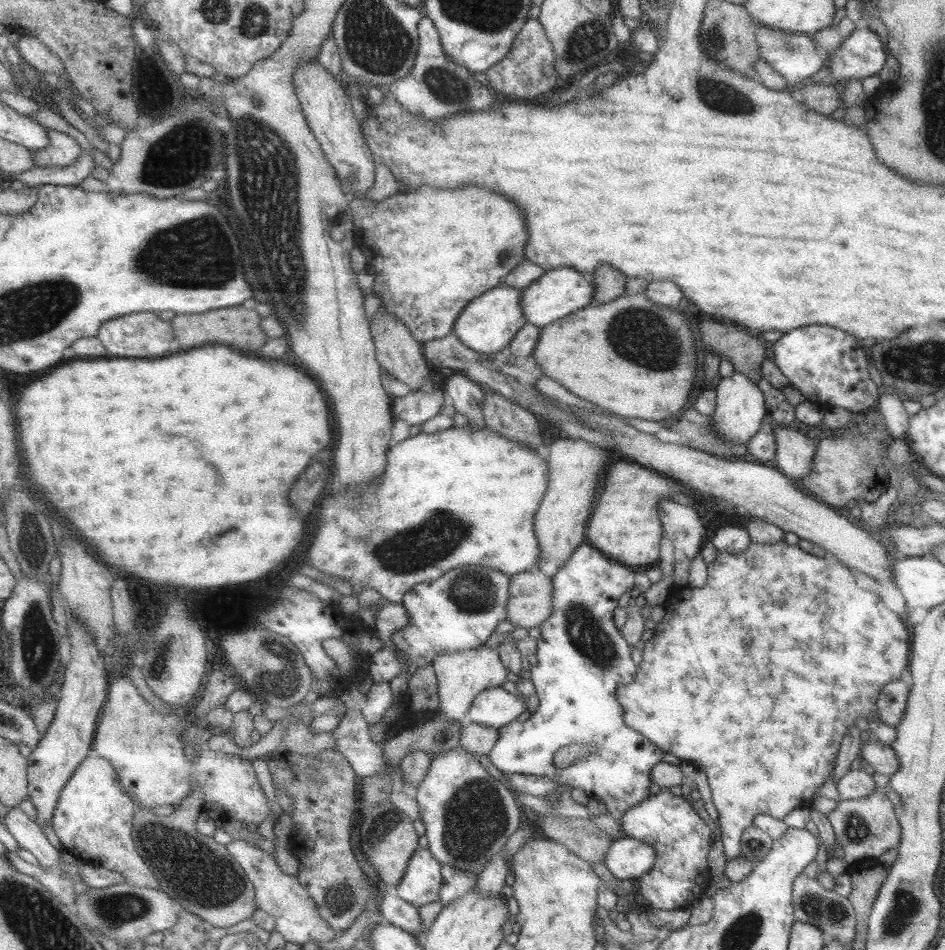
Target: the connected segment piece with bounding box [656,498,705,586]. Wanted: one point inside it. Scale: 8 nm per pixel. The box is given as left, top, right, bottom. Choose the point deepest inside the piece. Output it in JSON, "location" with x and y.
{"location":[683,527]}

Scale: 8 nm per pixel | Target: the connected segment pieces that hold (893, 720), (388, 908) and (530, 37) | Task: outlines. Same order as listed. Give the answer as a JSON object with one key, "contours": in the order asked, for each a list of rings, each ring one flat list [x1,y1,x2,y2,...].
{"contours":[[[901,678,884,684,875,701,880,722,891,727,898,725,905,710,908,694,909,686]],[[384,889,380,898,380,912,387,923,406,929,406,932,418,934,421,930,421,916,418,907,402,899,393,890]],[[527,20,519,31,518,39,515,40,510,54,501,63,491,67,486,72,486,76,488,78,486,84,503,97,531,100,537,94,543,94,549,88,553,88,553,84,557,82,557,75,553,68,553,49,539,21]]]}

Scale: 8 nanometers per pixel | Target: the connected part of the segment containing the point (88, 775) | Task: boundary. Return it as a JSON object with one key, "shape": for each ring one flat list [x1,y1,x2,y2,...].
{"shape":[[92,753,81,763,78,770,74,772,73,778,69,780,67,786,63,789,58,807,52,818,52,825,60,841,64,844,64,848,71,852,73,856,77,856,79,860,89,865,105,867,109,870,120,872,124,876,124,880,131,886,156,888,159,890,161,889,161,882,157,880,157,876,149,868,147,860,138,851,132,835,135,814,135,804,129,798,129,794,123,786,114,764,111,764,110,760]]}

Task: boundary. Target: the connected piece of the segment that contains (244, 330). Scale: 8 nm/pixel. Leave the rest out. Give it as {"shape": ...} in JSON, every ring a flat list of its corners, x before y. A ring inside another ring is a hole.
{"shape":[[245,306,239,308,221,308,211,310,201,316,187,316,187,314,176,314,170,321,173,324,176,337,179,341,197,342,197,344,223,344,241,350,259,350,267,344,271,338,261,330,261,316,255,310,249,310]]}

